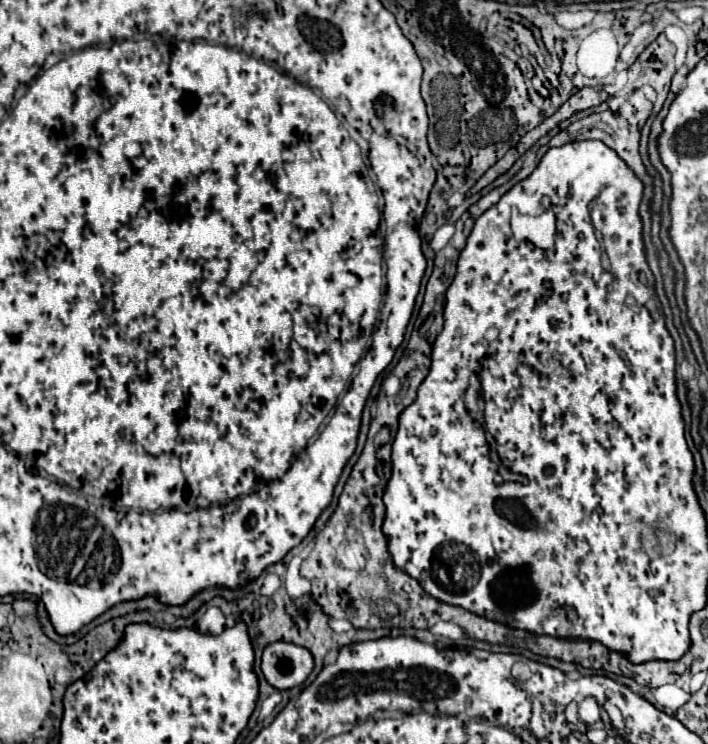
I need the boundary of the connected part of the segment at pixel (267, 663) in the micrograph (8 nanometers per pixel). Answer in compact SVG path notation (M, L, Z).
M290 642L268 644L262 652L262 674L278 690L300 686L312 672L314 660L306 648Z

